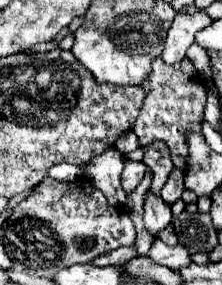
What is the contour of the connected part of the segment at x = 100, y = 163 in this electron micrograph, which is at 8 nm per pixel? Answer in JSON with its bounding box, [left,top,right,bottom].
[84,147,126,205]

